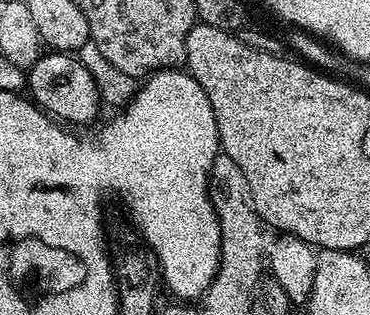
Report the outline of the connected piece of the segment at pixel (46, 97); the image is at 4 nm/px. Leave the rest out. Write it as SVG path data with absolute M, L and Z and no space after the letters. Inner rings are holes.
M57 51L43 52L36 64L25 74L29 96L43 113L71 126L82 125L98 113L100 98L96 81L88 75L88 69L77 56Z

